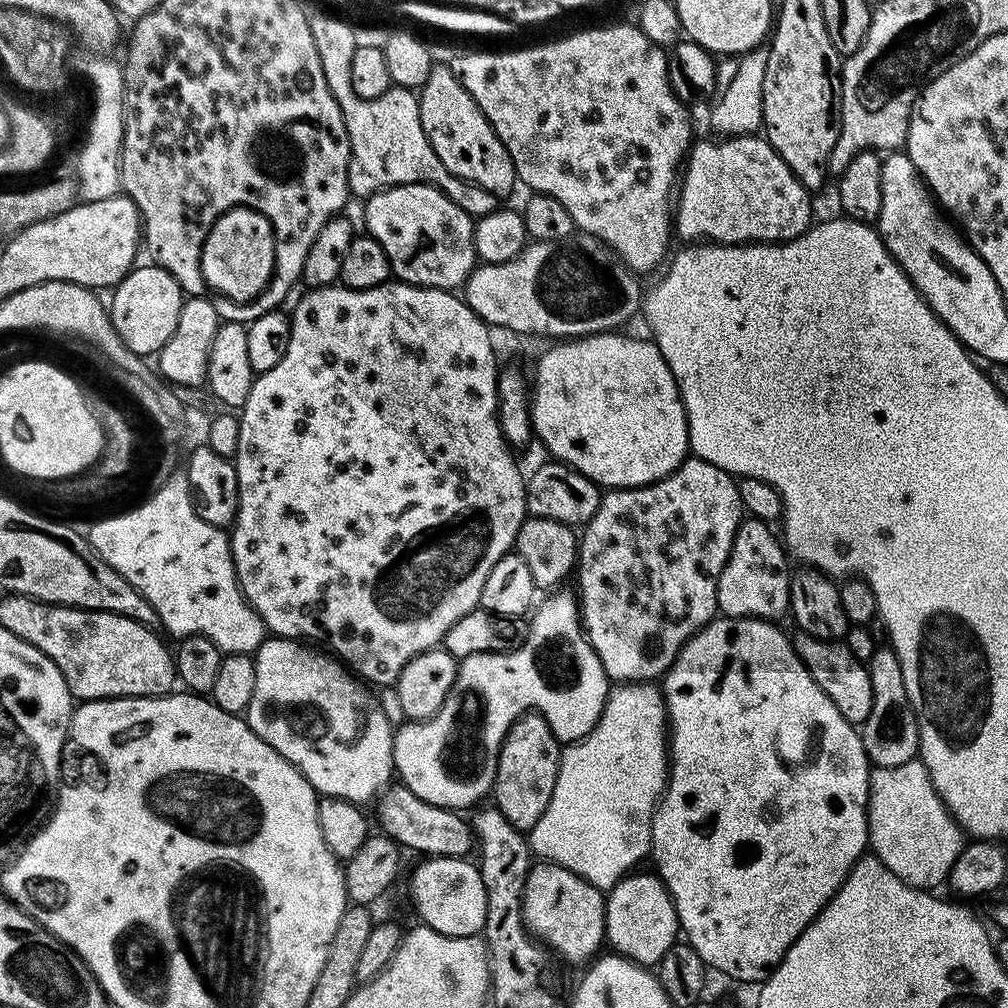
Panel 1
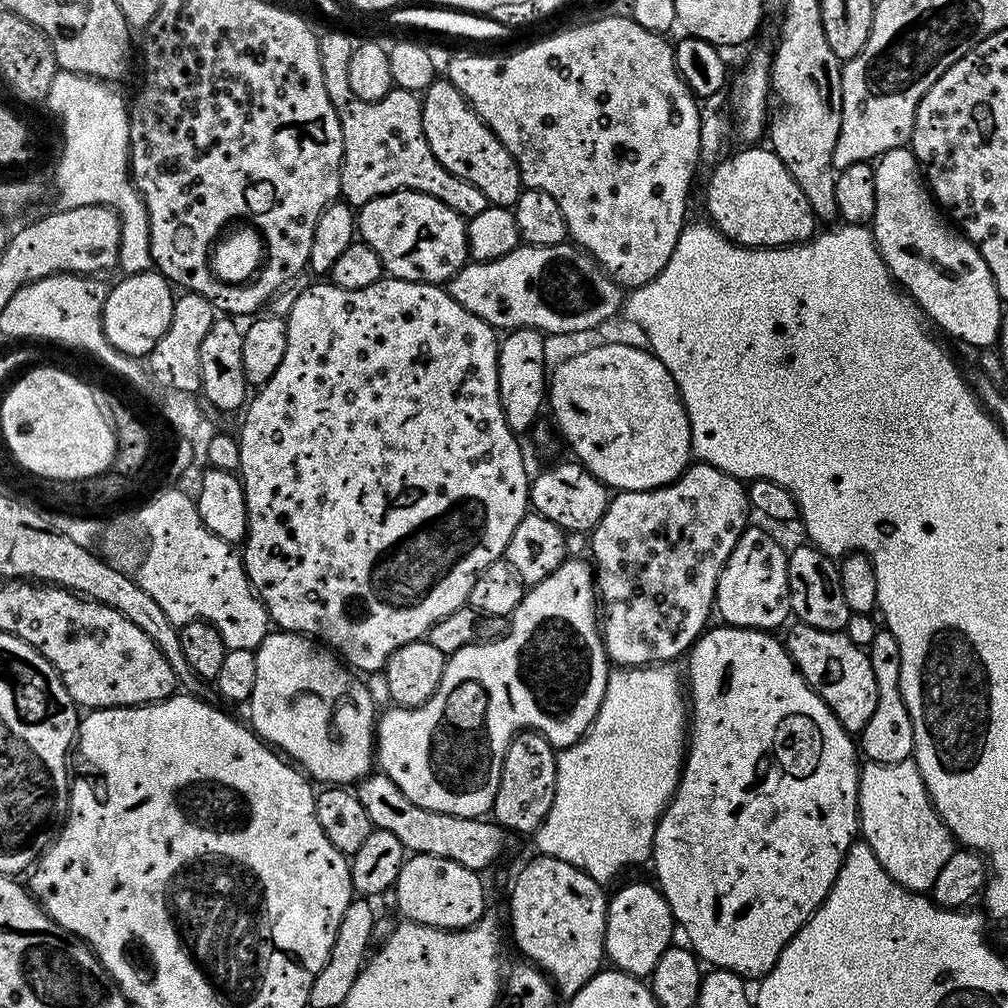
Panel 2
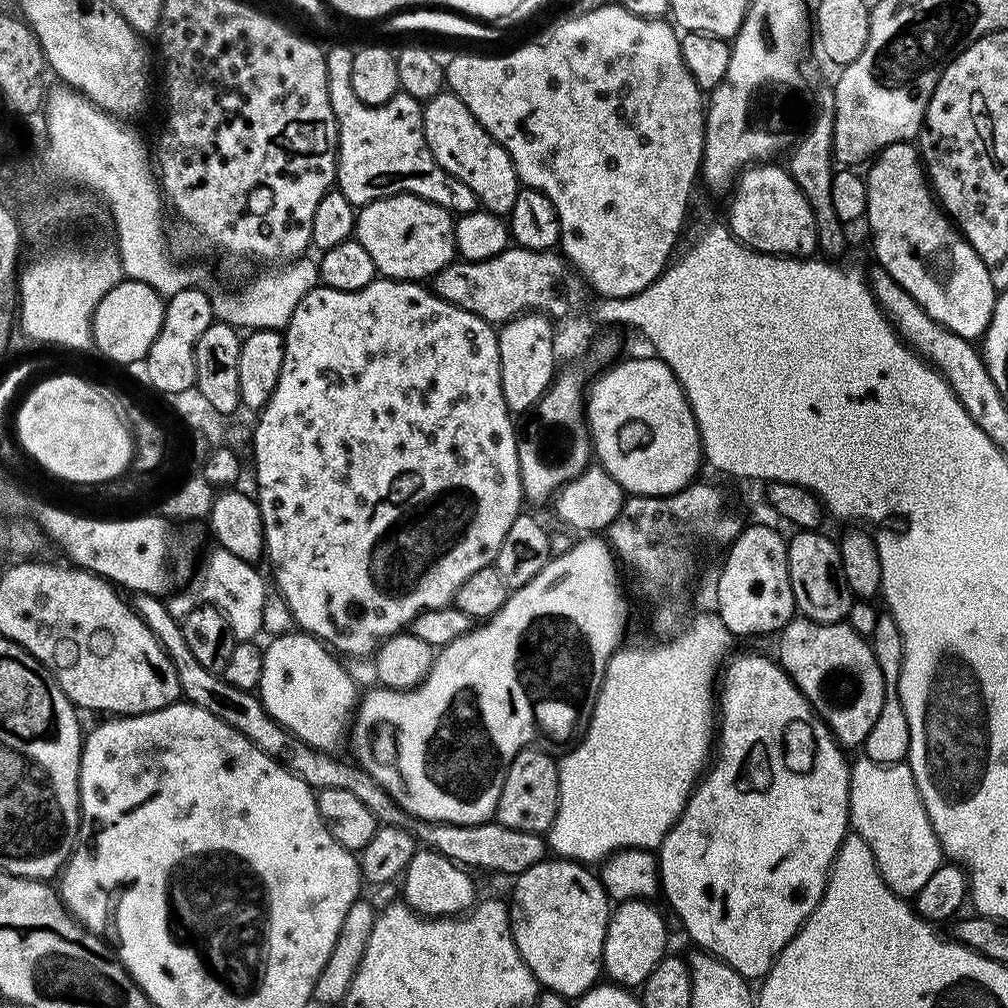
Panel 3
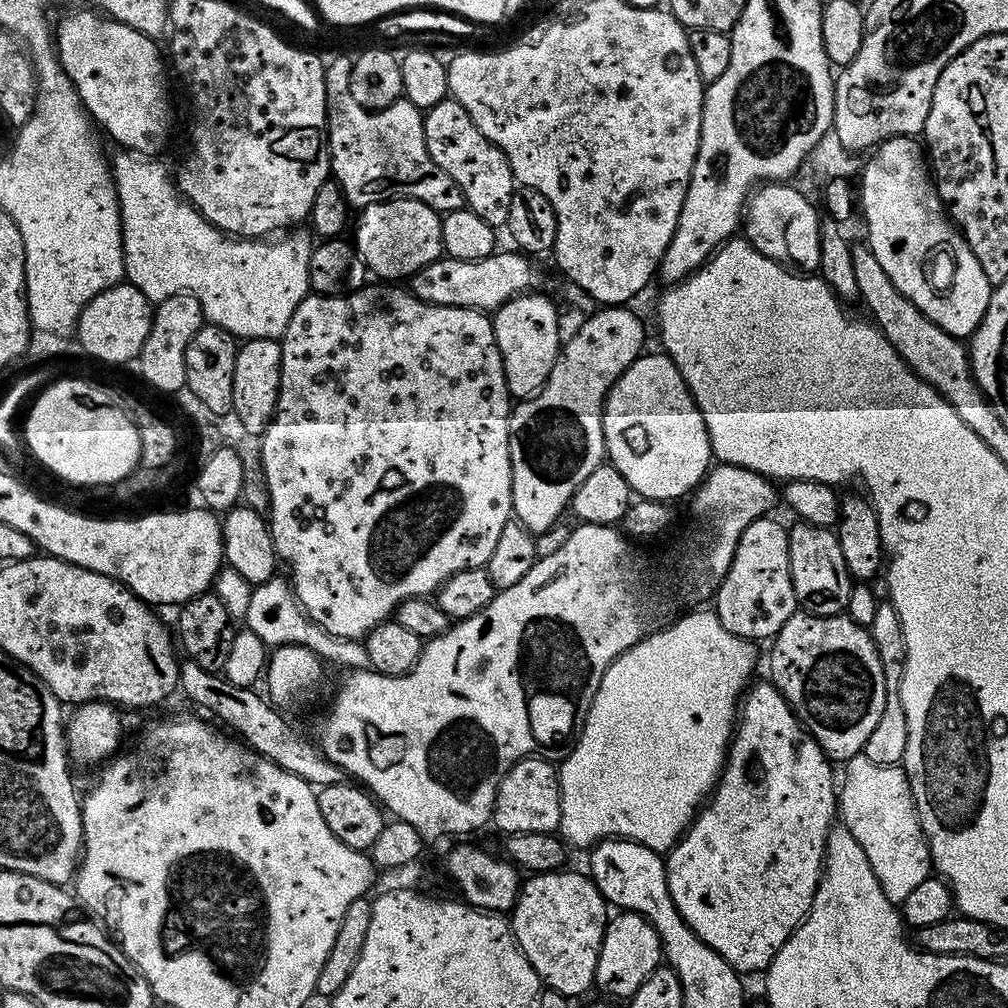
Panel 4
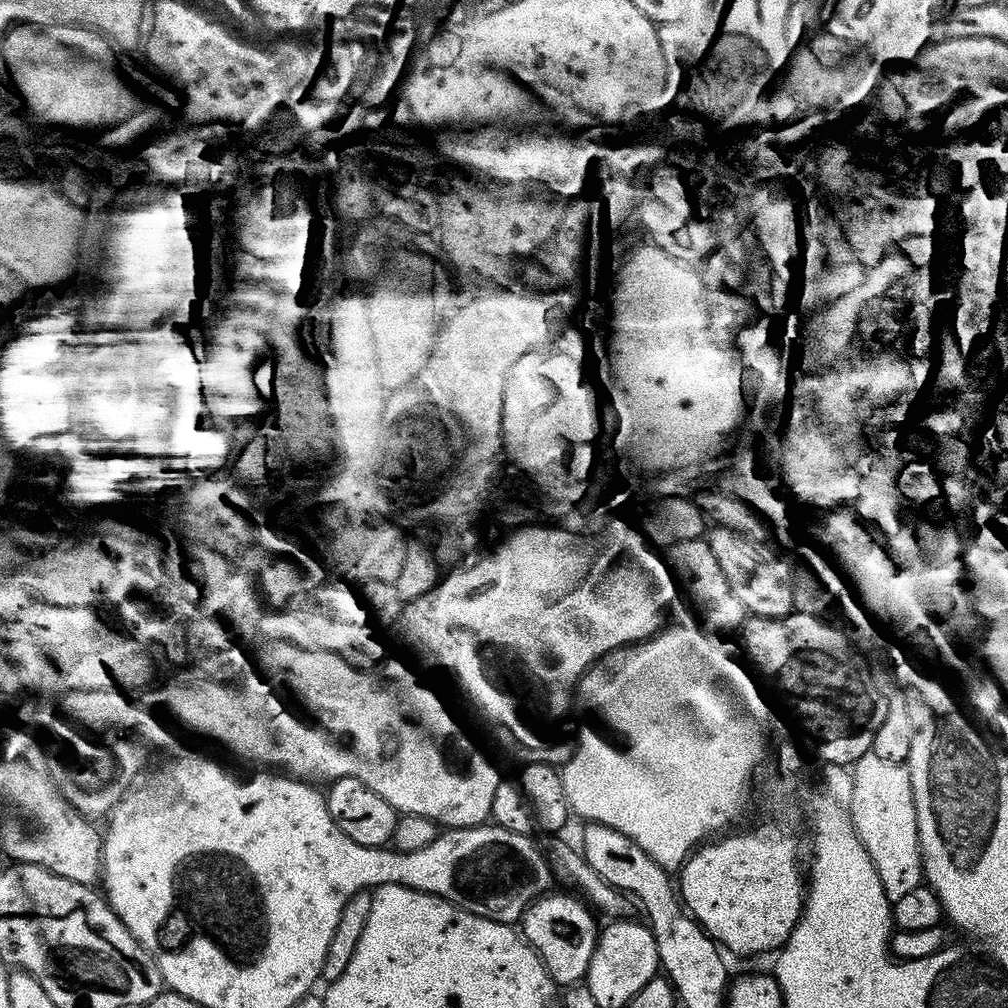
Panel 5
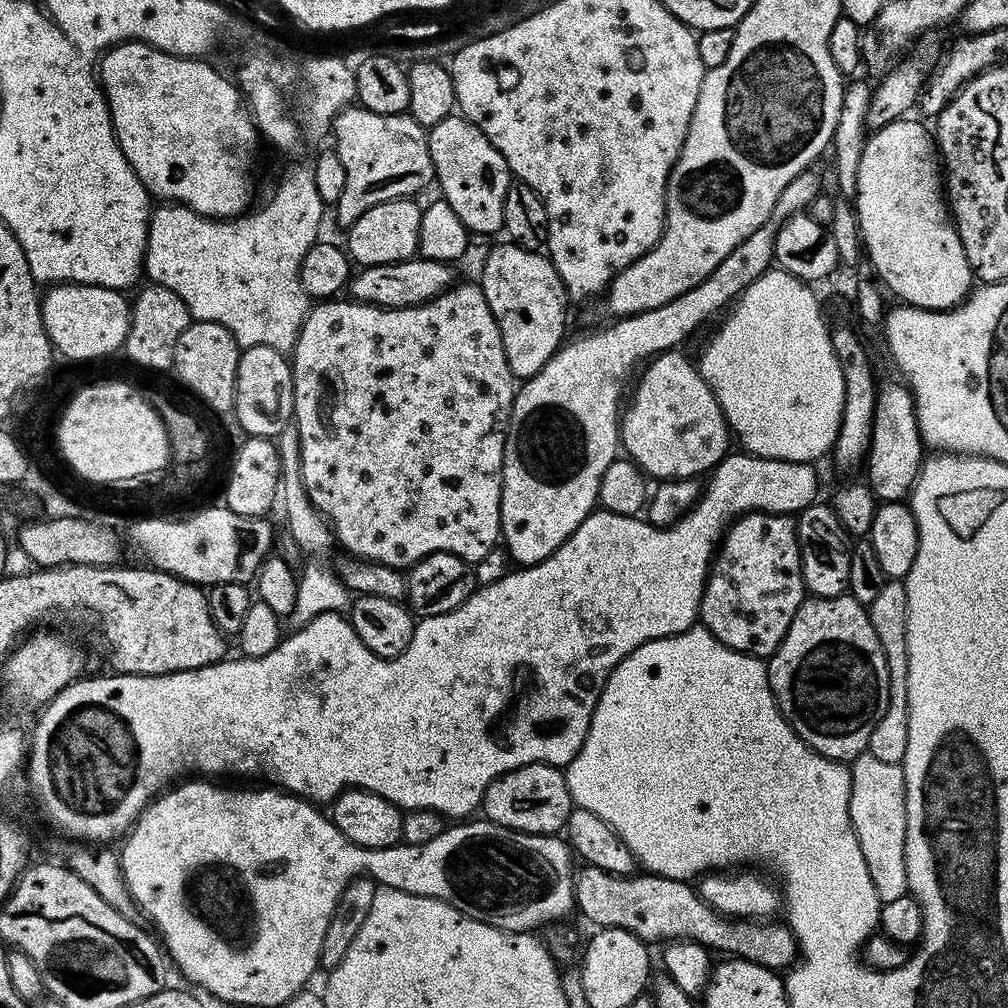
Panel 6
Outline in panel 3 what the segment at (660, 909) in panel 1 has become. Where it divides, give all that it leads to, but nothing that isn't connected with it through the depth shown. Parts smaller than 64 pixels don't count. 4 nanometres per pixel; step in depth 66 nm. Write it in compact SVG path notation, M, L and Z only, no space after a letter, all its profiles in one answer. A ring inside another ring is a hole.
M622 900L608 920L604 944L603 975L611 983L629 990L639 989L666 954L668 924L648 900Z

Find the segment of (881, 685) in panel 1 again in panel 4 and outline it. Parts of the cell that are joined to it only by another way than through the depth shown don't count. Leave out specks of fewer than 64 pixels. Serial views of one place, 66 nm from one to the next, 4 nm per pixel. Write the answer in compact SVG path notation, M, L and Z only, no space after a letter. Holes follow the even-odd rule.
M880 602L877 606L877 613L870 627L874 642L878 646L878 654L882 658L882 670L886 674L886 710L874 726L870 733L870 738L866 738L866 746L863 756L870 758L870 762L878 762L882 766L900 764L906 754L906 742L908 741L908 723L906 714L902 706L902 674L906 666L906 642L902 634L902 622L896 613L896 607L891 602Z

